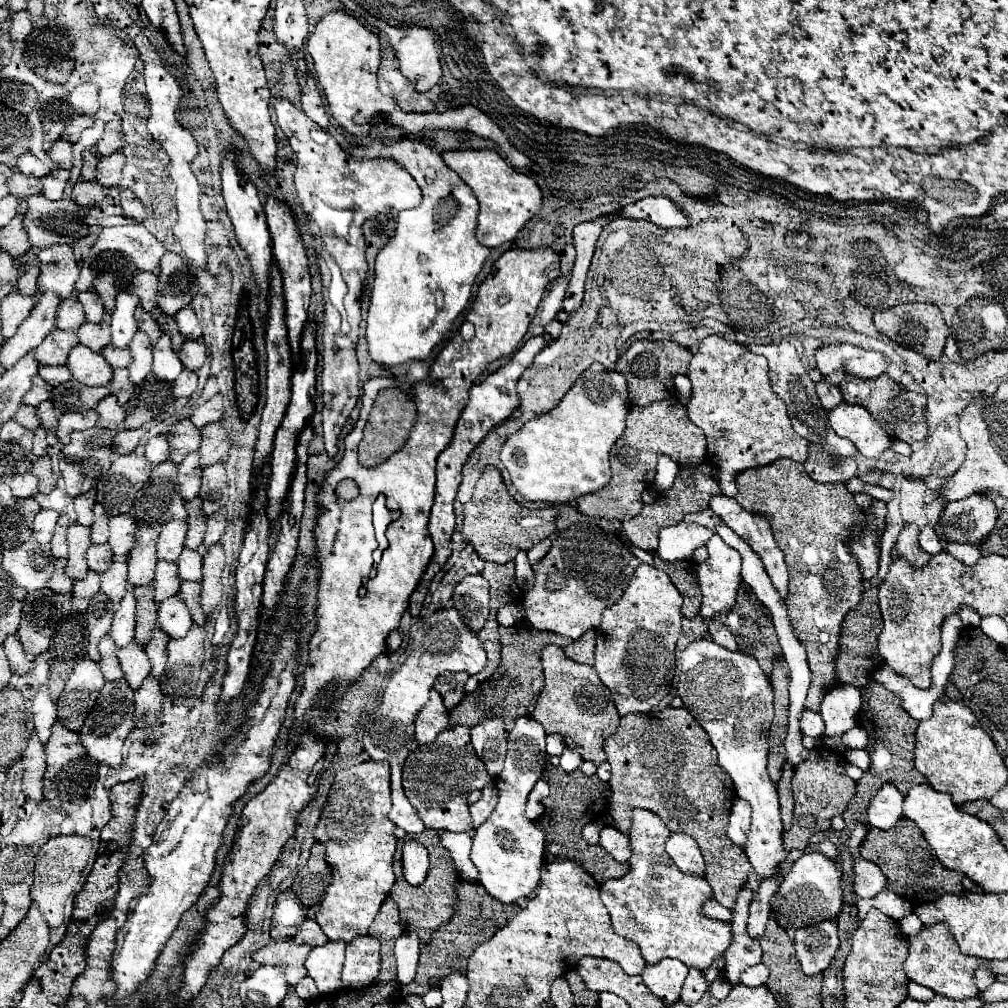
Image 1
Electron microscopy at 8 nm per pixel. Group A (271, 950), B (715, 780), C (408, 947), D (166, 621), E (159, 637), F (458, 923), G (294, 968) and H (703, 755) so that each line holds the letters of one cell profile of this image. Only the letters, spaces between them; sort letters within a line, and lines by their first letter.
A G
B H
C
D
E
F

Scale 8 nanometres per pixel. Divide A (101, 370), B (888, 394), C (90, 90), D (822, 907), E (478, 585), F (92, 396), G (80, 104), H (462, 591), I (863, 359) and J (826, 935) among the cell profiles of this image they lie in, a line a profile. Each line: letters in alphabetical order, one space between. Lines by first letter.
A
B
C G
D
E H
F
I
J

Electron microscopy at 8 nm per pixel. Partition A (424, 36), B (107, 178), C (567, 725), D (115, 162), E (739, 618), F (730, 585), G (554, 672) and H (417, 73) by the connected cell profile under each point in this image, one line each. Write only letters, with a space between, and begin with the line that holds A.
A H
B D
C G
E
F

